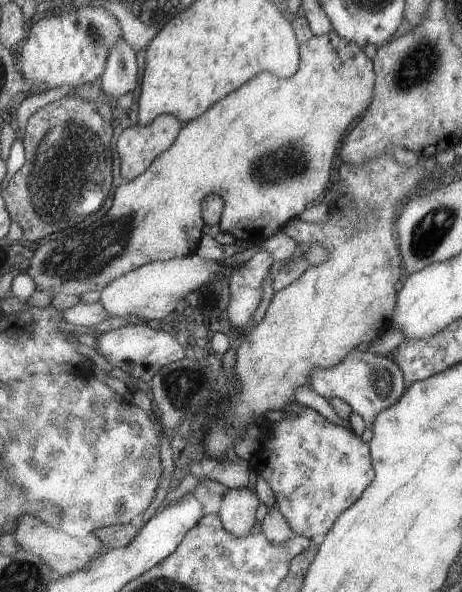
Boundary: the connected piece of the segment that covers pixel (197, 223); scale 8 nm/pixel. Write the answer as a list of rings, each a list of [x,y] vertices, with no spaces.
[[[334,30],[320,36],[312,35],[300,45],[299,69],[290,78],[281,79],[268,71],[256,74],[256,78],[252,78],[252,82],[246,82],[244,86],[240,86],[240,90],[234,90],[232,94],[228,94],[226,100],[222,98],[220,102],[216,102],[216,106],[212,106],[212,110],[206,110],[200,118],[188,122],[184,126],[184,130],[179,132],[176,140],[163,153],[160,153],[142,174],[129,181],[122,180],[118,188],[114,190],[112,206],[106,210],[106,214],[100,220],[92,222],[90,226],[86,226],[82,230],[70,233],[61,240],[48,240],[48,242],[40,245],[34,251],[28,268],[26,268],[26,274],[33,279],[35,290],[46,292],[51,298],[56,294],[64,294],[64,296],[70,294],[74,298],[79,298],[84,292],[90,292],[91,290],[100,292],[110,285],[115,278],[126,274],[128,271],[138,269],[139,266],[150,261],[165,261],[174,257],[187,257],[189,255],[188,252],[194,252],[194,248],[196,248],[196,234],[202,228],[200,202],[208,192],[214,192],[224,200],[224,206],[218,222],[219,232],[231,234],[237,242],[250,241],[251,243],[261,242],[263,239],[278,233],[284,223],[296,218],[304,210],[304,206],[308,202],[312,202],[324,190],[324,184],[330,184],[328,178],[330,178],[332,158],[334,158],[334,152],[338,148],[340,138],[344,136],[346,126],[350,124],[350,120],[354,120],[354,116],[364,112],[369,107],[368,104],[371,104],[370,98],[373,97],[372,84],[375,84],[372,63],[364,55],[363,48],[360,48],[355,42],[348,42],[346,39],[340,38]]]

